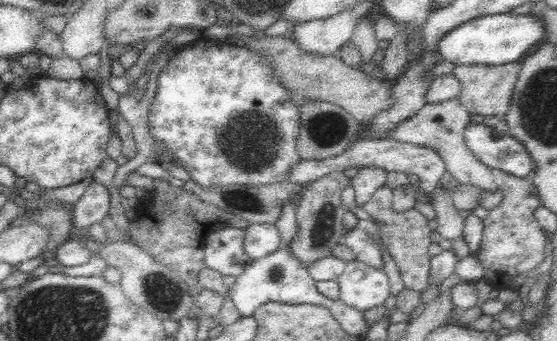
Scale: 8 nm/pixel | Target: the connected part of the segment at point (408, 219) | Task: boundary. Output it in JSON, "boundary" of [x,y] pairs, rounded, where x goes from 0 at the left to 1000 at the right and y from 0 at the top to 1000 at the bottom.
{"boundary":[[[684,551],[655,598],[650,598],[648,610],[655,633],[682,669],[679,710],[698,733],[698,745],[715,780],[727,842],[758,859],[770,839],[774,751],[767,739],[770,739],[774,672],[767,660],[767,636],[743,610],[715,625],[706,619],[704,581],[704,554]]]}

